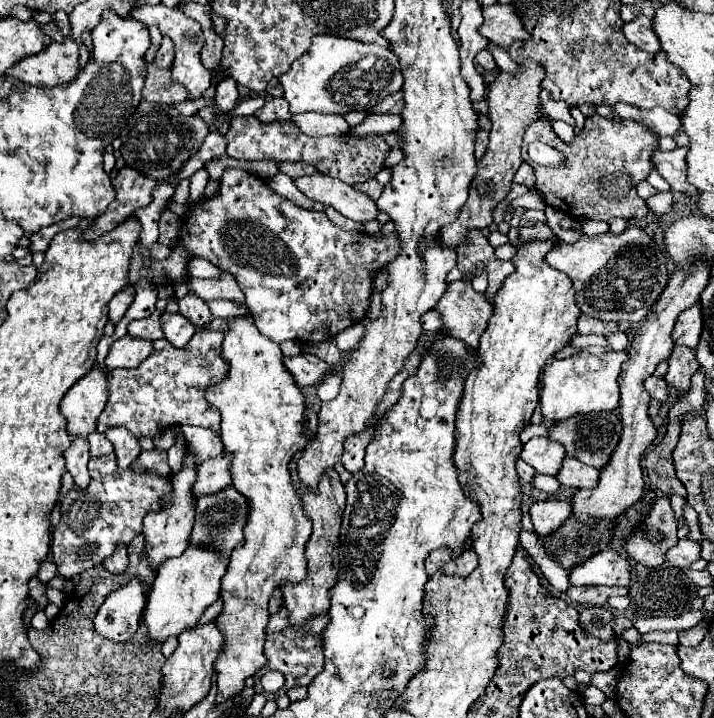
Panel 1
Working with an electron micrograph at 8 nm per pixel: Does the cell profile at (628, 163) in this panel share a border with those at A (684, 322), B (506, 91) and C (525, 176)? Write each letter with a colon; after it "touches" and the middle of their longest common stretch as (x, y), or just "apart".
A: apart
B: touches (523, 134)
C: touches (534, 171)

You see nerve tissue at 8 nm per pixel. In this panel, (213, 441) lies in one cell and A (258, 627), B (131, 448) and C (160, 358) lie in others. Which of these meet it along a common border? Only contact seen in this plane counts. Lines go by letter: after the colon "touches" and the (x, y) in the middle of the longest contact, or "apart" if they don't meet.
A: touches (220, 441)
B: apart
C: touches (199, 426)

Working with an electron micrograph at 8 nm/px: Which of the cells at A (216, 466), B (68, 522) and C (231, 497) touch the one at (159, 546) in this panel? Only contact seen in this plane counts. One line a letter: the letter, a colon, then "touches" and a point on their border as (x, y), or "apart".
A: touches (194, 483)
B: touches (160, 503)
C: touches (193, 522)

